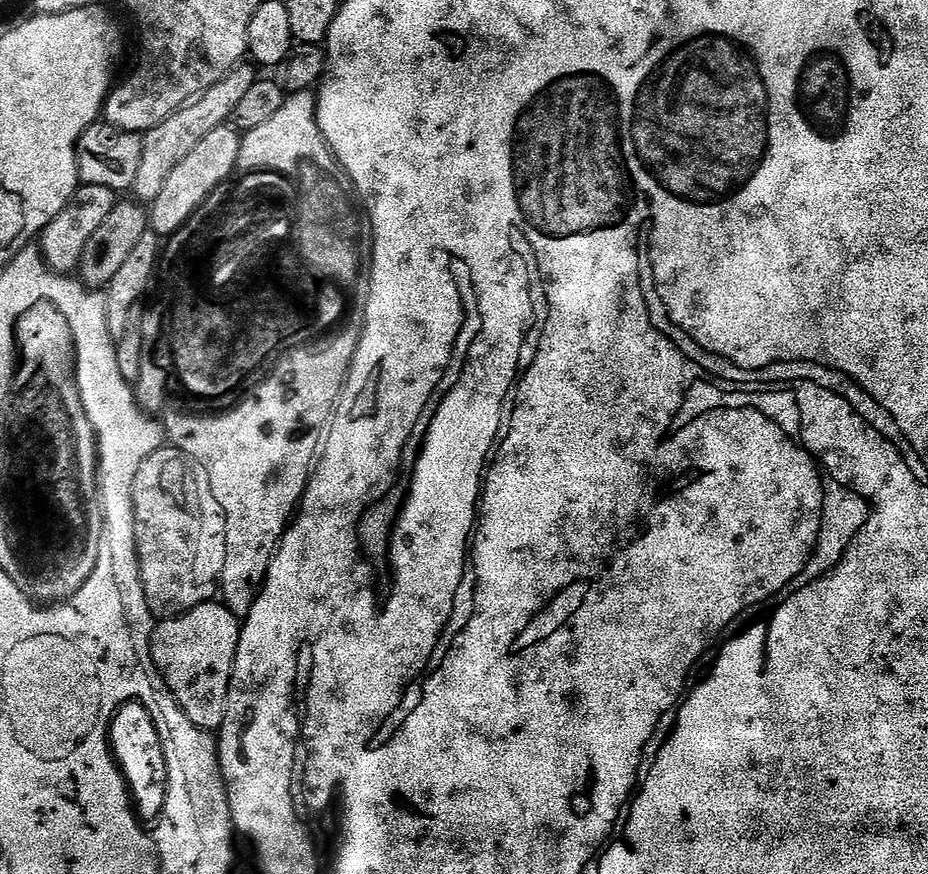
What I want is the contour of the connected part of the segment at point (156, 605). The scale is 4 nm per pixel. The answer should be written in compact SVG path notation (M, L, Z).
M171 446L163 447L157 447L138 466L131 490L144 602L149 604L149 611L157 621L173 620L191 608L197 608L199 604L209 603L217 595L218 581L228 553L224 511L210 490L206 474L183 452Z

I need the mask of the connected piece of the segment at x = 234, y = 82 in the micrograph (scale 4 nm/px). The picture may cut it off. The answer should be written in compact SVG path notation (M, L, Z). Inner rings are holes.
M241 62L234 71L226 74L226 78L222 78L222 82L210 86L210 90L185 104L173 116L143 133L142 162L138 165L138 175L134 177L131 186L131 191L136 192L135 199L150 202L158 198L158 194L166 186L166 178L170 178L178 162L182 162L182 158L186 158L186 154L190 154L190 150L194 150L194 146L198 146L198 142L202 142L202 138L206 138L210 130L218 130L231 121L234 106L238 106L239 100L250 91L250 86L254 86L257 79L257 69L251 63Z

